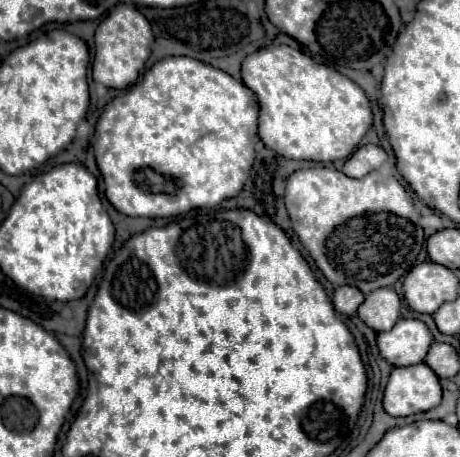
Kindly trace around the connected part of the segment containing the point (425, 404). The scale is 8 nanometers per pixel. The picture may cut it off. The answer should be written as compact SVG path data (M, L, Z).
M426 363L394 367L384 389L384 411L392 417L408 417L434 409L440 399L440 381Z

